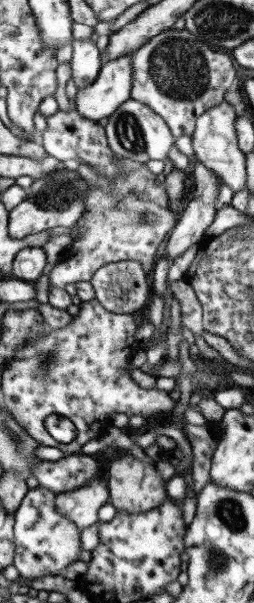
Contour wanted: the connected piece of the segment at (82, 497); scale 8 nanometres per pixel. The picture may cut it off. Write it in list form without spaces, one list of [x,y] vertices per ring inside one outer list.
[[[102,472],[87,485],[56,494],[54,502],[57,511],[76,523],[80,532],[100,522],[97,511],[110,501],[106,478],[106,473]]]

